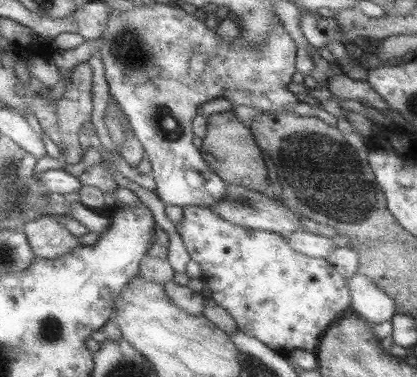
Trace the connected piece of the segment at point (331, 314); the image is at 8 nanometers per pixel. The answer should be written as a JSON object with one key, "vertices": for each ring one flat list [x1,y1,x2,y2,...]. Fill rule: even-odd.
{"vertices":[[204,206,186,208,184,220,177,225,177,230,193,260,200,264,202,278,211,289,213,300,236,319,239,329,256,335,279,353,288,354,294,349,317,351,324,330,332,326,336,318,351,311,350,294,337,268,327,259,300,254,288,245,284,235,232,225]]}

